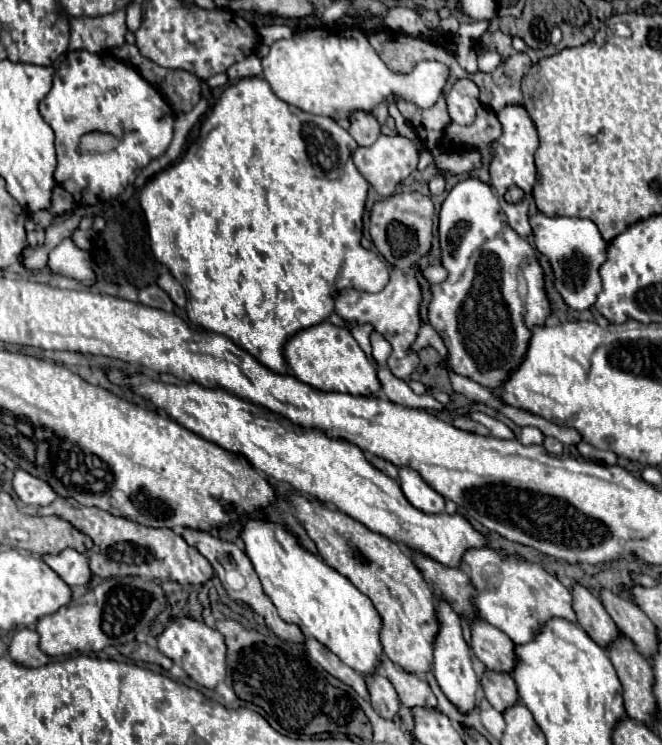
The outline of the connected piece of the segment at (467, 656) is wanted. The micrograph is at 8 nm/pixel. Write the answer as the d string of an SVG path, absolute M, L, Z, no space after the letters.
M439 600L437 618L441 620L441 632L437 634L437 640L435 640L435 664L433 664L435 680L437 680L439 688L443 690L443 694L449 698L449 702L461 714L471 714L477 708L475 694L481 684L479 684L479 678L477 678L473 664L471 664L471 650L461 634L461 618L443 600Z

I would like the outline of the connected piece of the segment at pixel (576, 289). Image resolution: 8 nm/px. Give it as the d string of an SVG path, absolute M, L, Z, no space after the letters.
M543 214L529 218L533 228L535 248L549 258L553 270L553 286L563 302L573 310L589 310L601 292L599 270L607 260L607 242L601 238L593 220L587 218L547 218Z

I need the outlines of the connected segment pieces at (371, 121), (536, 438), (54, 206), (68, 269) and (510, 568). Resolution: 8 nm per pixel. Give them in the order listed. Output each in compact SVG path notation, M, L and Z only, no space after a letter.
M355 110L349 116L349 134L355 138L355 142L359 146L369 146L373 144L373 140L377 140L377 136L381 134L381 126L375 118L373 112L363 112L363 110Z
M527 426L527 428L521 430L521 438L519 438L519 440L521 440L525 446L531 446L531 444L541 444L543 438L545 438L545 436L543 436L537 428Z
M55 186L53 194L51 194L51 204L49 204L47 210L57 216L57 214L63 214L63 212L69 212L73 206L75 206L73 196L69 192L65 192L61 186Z
M71 238L61 240L53 252L49 252L49 268L55 274L67 276L67 278L75 278L87 286L91 286L95 282L95 274L91 270L91 260L89 260L89 252L79 250Z
M493 548L469 550L463 556L467 572L477 588L475 610L483 620L503 630L515 644L531 642L551 618L577 622L571 592L541 566L517 556L503 556Z

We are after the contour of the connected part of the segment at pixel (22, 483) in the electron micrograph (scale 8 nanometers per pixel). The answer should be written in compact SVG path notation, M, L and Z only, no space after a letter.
M15 470L11 484L13 484L13 492L25 504L47 506L57 498L57 494L53 492L53 488L49 488L49 484L45 484L43 480L37 480L35 476L29 476L29 472L25 470Z

